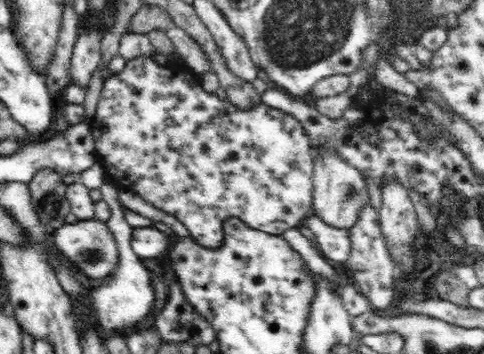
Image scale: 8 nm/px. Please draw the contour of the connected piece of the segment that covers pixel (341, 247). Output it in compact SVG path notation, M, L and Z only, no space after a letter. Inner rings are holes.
M314 213L303 221L303 226L311 229L314 241L323 257L333 261L347 261L351 253L350 231L333 227Z

